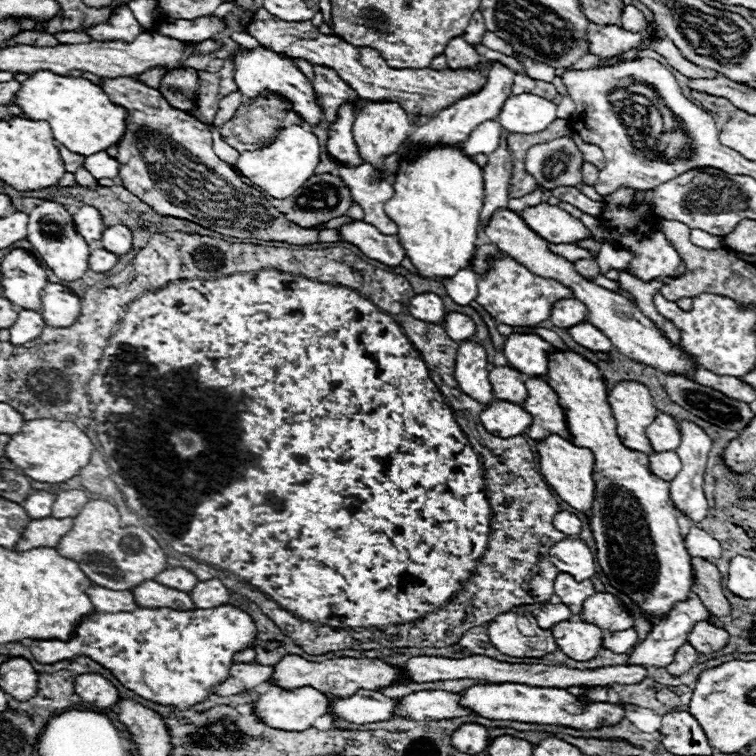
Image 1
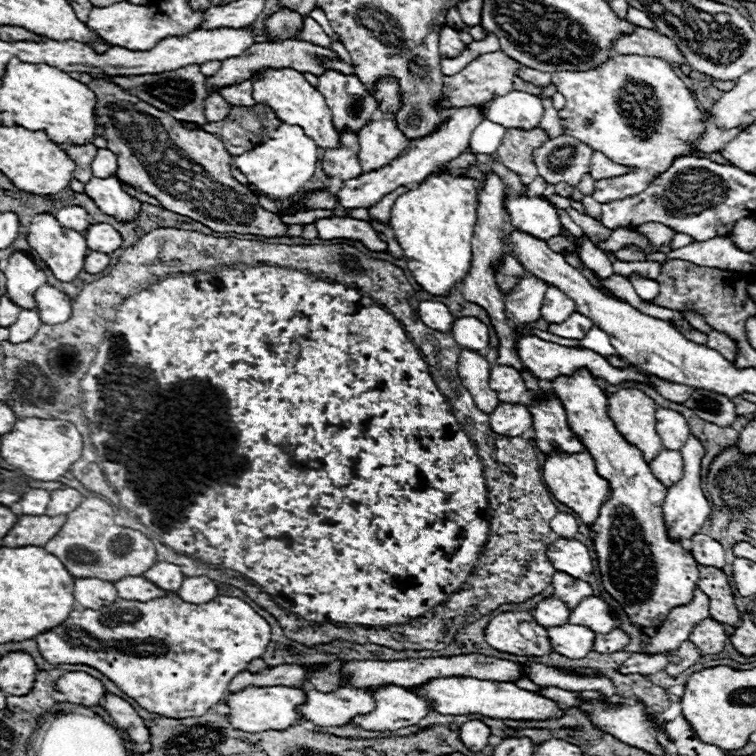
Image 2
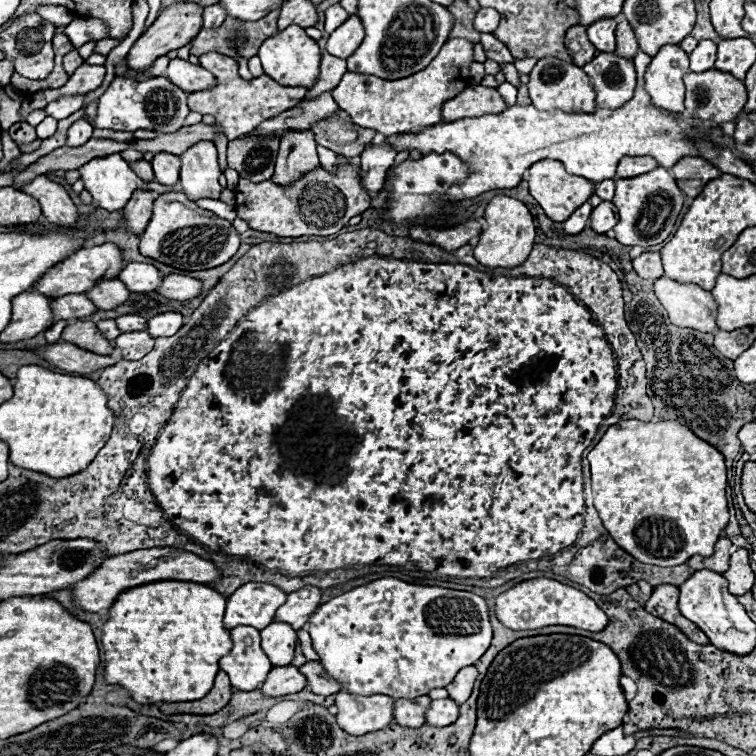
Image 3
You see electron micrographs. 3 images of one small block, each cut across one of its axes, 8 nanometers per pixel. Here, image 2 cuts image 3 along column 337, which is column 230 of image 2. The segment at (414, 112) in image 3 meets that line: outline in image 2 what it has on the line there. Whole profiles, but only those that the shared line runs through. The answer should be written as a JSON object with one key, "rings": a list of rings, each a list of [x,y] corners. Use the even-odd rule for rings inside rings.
{"rings":[[[246,80],[238,86],[228,86],[228,88],[222,88],[220,94],[234,106],[254,106],[254,98],[252,98],[252,82]]]}

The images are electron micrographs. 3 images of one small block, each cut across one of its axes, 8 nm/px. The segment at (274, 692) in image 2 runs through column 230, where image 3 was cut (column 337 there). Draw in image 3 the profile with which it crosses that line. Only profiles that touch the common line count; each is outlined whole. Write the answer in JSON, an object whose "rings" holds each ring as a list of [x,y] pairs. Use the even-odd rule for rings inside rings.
{"rings":[[[340,690],[336,694],[336,708],[338,726],[352,736],[382,730],[394,720],[392,716],[394,700],[388,696],[376,694],[372,698],[356,698],[356,694]]]}

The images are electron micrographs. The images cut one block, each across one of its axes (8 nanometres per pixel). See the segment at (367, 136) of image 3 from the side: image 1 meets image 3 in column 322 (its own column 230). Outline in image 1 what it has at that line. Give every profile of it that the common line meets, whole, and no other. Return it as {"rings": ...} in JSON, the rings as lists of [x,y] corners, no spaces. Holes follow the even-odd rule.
{"rings":[[[266,92],[264,96],[258,96],[258,98],[244,98],[244,102],[236,110],[234,118],[220,126],[222,140],[238,152],[244,152],[248,148],[262,148],[270,140],[274,140],[278,136],[278,132],[284,128],[284,120],[286,120],[288,112],[290,112],[288,102],[278,98],[276,94]]]}

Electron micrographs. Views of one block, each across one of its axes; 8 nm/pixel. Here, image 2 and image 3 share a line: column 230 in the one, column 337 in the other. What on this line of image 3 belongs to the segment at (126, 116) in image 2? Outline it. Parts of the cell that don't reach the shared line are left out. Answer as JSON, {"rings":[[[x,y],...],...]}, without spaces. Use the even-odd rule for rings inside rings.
{"rings":[[[338,156],[338,174],[332,176],[318,168],[300,178],[300,182],[282,188],[274,182],[248,182],[240,178],[236,186],[236,214],[248,222],[250,230],[268,232],[274,236],[330,236],[340,232],[348,220],[362,214],[370,206],[370,194],[360,186],[360,168]]]}

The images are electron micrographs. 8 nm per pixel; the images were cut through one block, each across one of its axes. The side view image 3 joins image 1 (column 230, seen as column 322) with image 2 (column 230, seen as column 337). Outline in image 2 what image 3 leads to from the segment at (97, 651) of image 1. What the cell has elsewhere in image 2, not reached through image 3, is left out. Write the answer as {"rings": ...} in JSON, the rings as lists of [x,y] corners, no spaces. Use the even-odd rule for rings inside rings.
{"rings":[[[176,594],[172,596],[166,596],[166,598],[158,598],[158,600],[152,600],[152,602],[134,602],[134,600],[118,600],[114,602],[112,606],[108,608],[102,608],[102,610],[72,610],[70,616],[54,630],[50,632],[44,632],[44,634],[38,634],[34,638],[42,658],[50,664],[86,664],[86,666],[92,666],[96,670],[100,670],[104,676],[108,676],[124,694],[128,694],[130,698],[134,698],[142,708],[150,710],[150,712],[156,712],[160,716],[166,716],[166,718],[190,718],[190,716],[202,716],[208,708],[212,708],[216,702],[220,702],[226,694],[228,694],[228,684],[230,680],[246,670],[248,662],[252,658],[260,658],[270,642],[270,626],[268,622],[258,616],[246,602],[238,600],[238,598],[232,598],[232,596],[216,596],[214,600],[206,602],[206,604],[190,604],[190,602],[184,602],[182,598],[178,598]]]}

